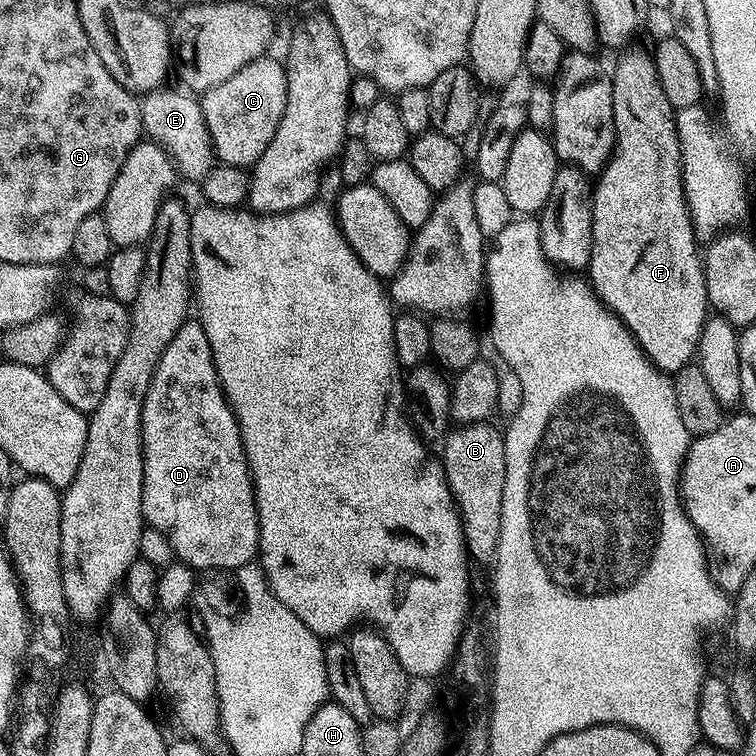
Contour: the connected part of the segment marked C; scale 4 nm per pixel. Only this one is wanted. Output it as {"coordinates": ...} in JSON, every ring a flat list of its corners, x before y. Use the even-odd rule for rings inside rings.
{"coordinates":[[271,55,259,56,254,62,242,66,238,74,226,78,199,97,200,109,206,118,206,130,210,130,212,148,221,164,238,166,248,170,262,158,282,114,286,110,288,73,285,65,271,60]]}

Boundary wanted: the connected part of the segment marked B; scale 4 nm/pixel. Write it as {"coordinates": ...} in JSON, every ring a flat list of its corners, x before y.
{"coordinates":[[492,422,461,423,445,431,443,444,444,477,448,479,448,489,452,492,460,522,464,525,464,547,473,561,495,561,505,470,504,437,501,429,496,429]]}

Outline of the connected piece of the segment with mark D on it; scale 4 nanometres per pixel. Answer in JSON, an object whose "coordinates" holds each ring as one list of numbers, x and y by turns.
{"coordinates":[[199,319,185,320,178,334,170,338,170,346,166,346,146,390,140,437,144,447,144,523,166,534,175,559,192,570,235,570,253,563,258,556,260,527,256,521,252,477,248,475,248,459,244,456,244,443,236,427,236,418,220,389,206,330,202,330]]}

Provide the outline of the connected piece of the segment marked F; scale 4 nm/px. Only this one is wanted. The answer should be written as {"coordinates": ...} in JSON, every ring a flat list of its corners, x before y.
{"coordinates":[[629,47,619,53,620,61,616,69,611,69,612,93,614,94,614,130,616,131,616,147,604,171,595,177,592,189,592,253,588,259,586,269,587,279,596,291,600,301,611,312,620,317,626,327,631,330,632,337,640,343,640,348,645,356,662,372,675,374,680,369,693,363,696,355,696,344,700,341,700,328,710,315,706,282,704,281,704,266,701,253,696,253,697,229,694,227,692,217,688,215,688,204,684,200,684,175,680,162,680,135,676,129,677,109,672,107,670,98,666,98,662,86,658,82,656,62,651,51,643,52,640,48]]}

